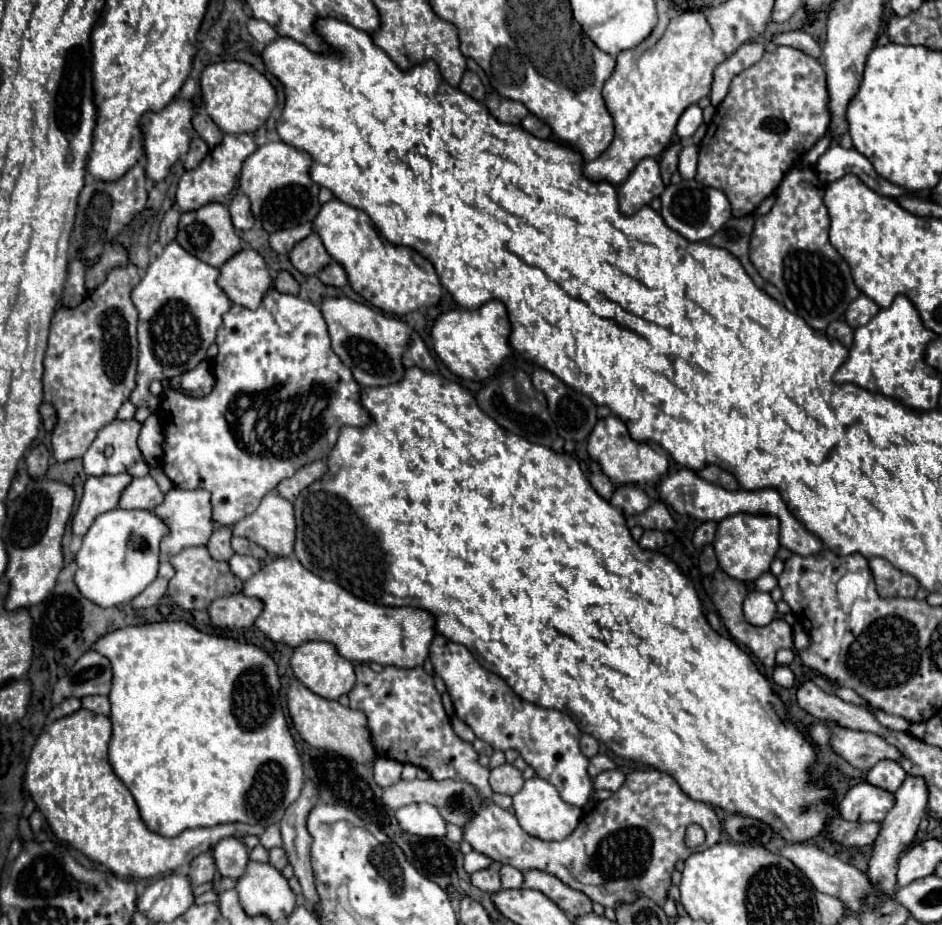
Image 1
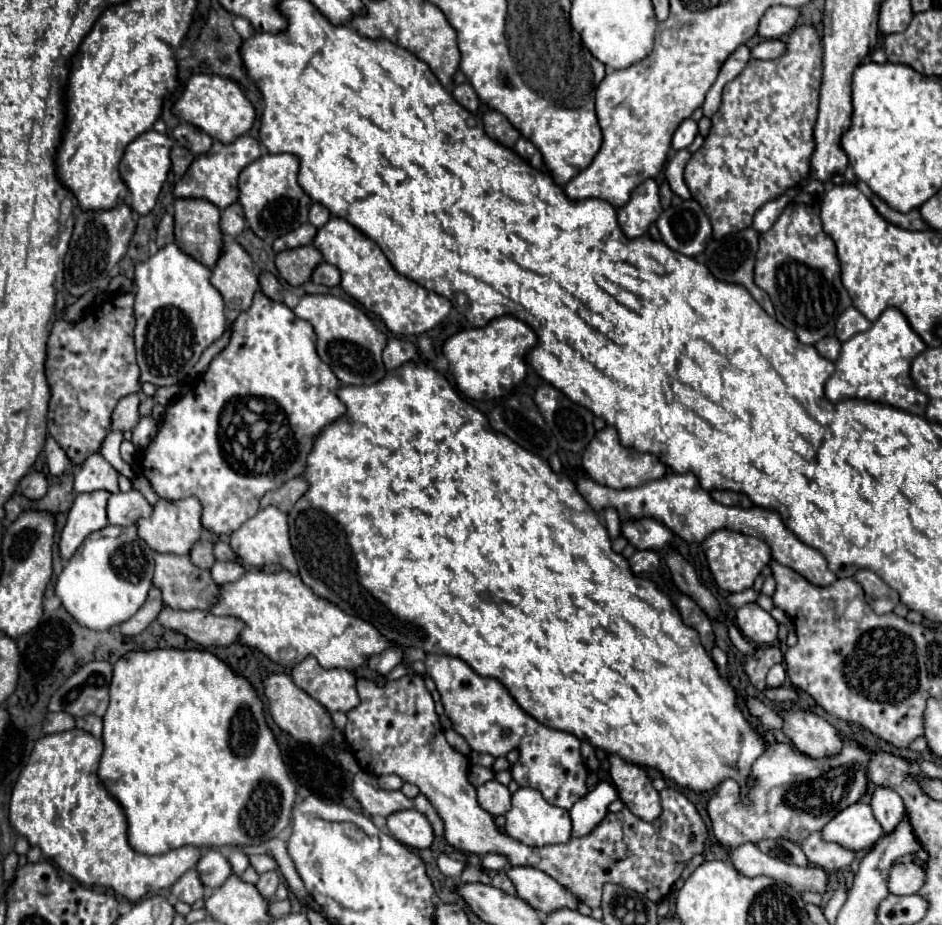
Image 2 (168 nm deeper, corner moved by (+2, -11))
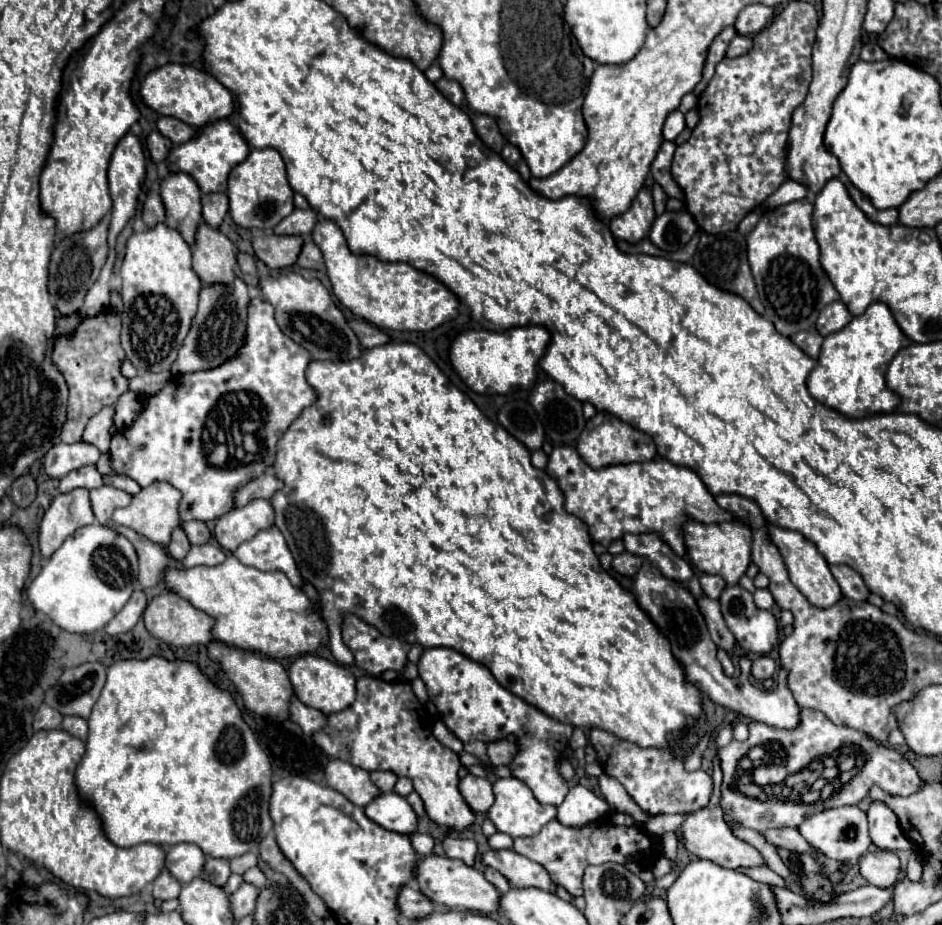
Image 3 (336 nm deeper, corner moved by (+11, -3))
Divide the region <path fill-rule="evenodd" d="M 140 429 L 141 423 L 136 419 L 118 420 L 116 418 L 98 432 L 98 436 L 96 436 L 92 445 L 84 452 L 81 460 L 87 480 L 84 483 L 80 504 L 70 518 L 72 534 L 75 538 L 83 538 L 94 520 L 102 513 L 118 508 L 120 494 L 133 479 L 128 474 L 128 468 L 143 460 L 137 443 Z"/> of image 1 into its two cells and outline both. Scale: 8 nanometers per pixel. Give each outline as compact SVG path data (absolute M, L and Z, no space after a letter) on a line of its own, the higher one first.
M117 418L103 427L82 457L87 476L116 475L128 472L134 463L143 460L137 438L141 423L136 419Z
M128 472L100 477L87 476L80 504L70 518L73 536L83 538L96 518L102 513L117 509L120 494L132 479Z

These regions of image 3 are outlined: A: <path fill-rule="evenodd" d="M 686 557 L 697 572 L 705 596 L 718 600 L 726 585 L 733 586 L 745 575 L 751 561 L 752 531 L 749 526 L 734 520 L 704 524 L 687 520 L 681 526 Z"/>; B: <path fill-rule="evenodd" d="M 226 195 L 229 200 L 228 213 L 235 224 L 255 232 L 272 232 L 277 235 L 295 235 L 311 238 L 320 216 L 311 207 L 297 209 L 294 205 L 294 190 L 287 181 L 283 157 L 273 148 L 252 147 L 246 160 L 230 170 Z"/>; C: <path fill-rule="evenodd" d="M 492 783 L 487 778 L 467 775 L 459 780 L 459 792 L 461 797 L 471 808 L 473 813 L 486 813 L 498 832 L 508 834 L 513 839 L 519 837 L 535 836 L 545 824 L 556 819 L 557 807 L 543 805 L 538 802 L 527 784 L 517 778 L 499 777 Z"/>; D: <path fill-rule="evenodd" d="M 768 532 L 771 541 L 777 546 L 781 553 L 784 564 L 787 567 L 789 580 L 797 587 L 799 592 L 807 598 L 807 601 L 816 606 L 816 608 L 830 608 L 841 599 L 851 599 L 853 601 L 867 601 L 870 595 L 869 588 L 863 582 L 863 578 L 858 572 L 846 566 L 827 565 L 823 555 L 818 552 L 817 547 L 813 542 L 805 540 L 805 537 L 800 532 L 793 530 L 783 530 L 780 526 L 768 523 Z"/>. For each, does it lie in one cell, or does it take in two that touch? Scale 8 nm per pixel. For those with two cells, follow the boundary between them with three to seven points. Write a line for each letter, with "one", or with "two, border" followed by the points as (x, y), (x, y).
A: two, border (697, 573), (716, 574), (726, 584)
B: two, border (295, 209), (285, 216), (271, 231)
C: two, border (492, 785), (494, 801), (486, 810), (486, 813)
D: two, border (829, 565), (828, 569), (844, 596)

